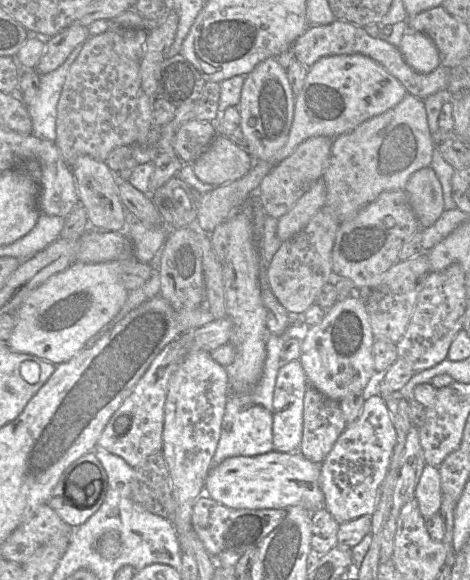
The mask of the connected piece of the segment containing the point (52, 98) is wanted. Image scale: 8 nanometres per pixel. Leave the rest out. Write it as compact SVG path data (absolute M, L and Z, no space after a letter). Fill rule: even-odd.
M79 44L66 61L56 70L40 76L40 88L35 100L27 105L32 120L33 135L50 141L56 140L57 105L71 65L83 44Z

